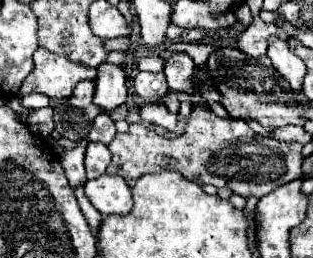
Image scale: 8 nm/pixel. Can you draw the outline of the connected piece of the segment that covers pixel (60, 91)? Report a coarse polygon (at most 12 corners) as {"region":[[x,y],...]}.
{"region":[[37,48],[19,94],[69,98],[97,68]]}

